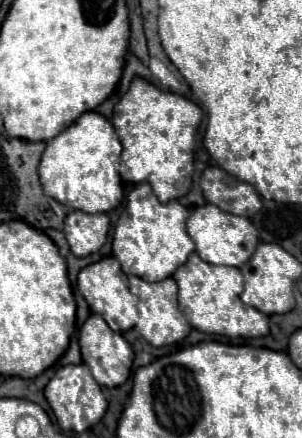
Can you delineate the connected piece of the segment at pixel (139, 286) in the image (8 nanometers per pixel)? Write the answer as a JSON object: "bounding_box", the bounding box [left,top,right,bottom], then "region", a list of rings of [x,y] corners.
{"bounding_box":[129,276,191,346],"region":[[[129,276],[129,288],[131,288],[131,294],[137,296],[137,310],[139,310],[137,332],[151,346],[167,346],[167,344],[181,342],[191,332],[191,326],[187,322],[187,318],[179,310],[179,304],[177,304],[177,282],[173,278],[165,278],[161,282],[149,284],[149,282],[143,282],[137,276]]]}

